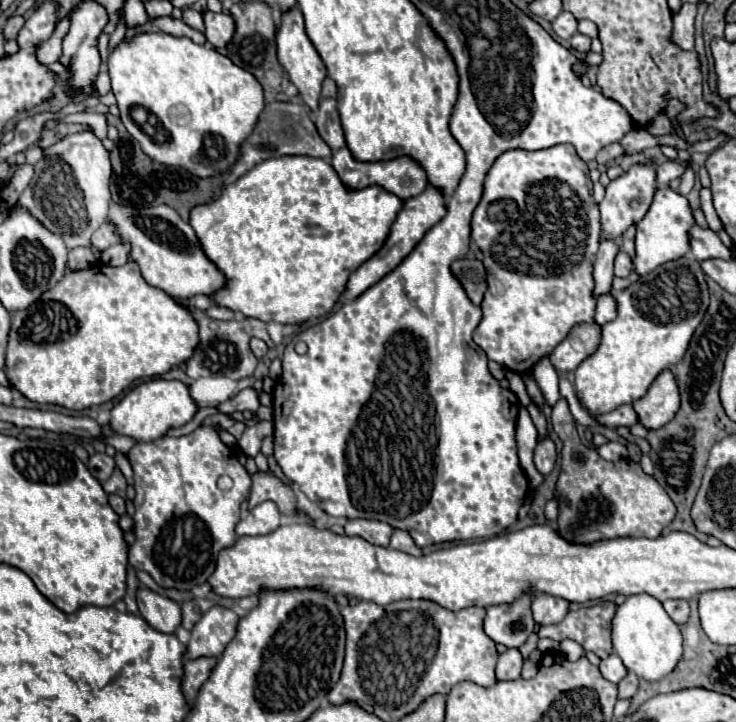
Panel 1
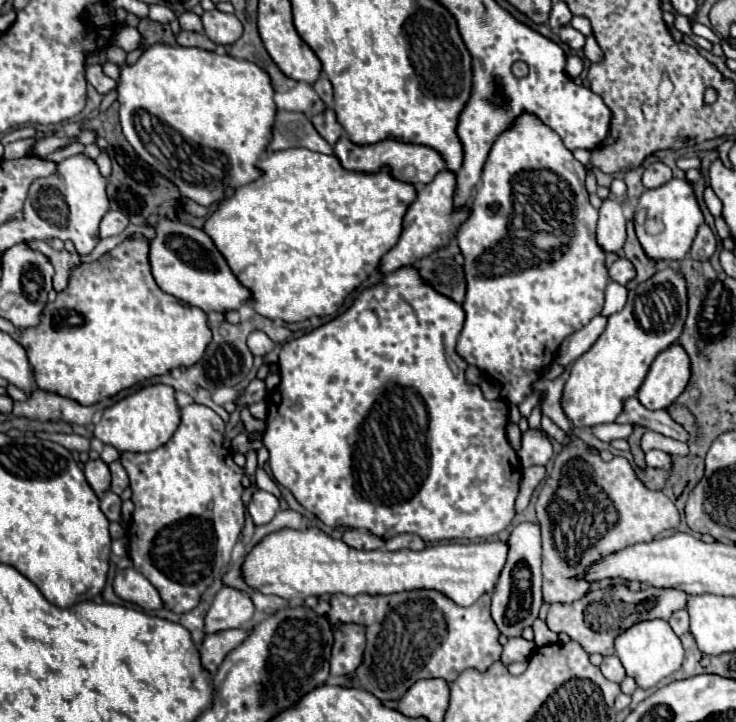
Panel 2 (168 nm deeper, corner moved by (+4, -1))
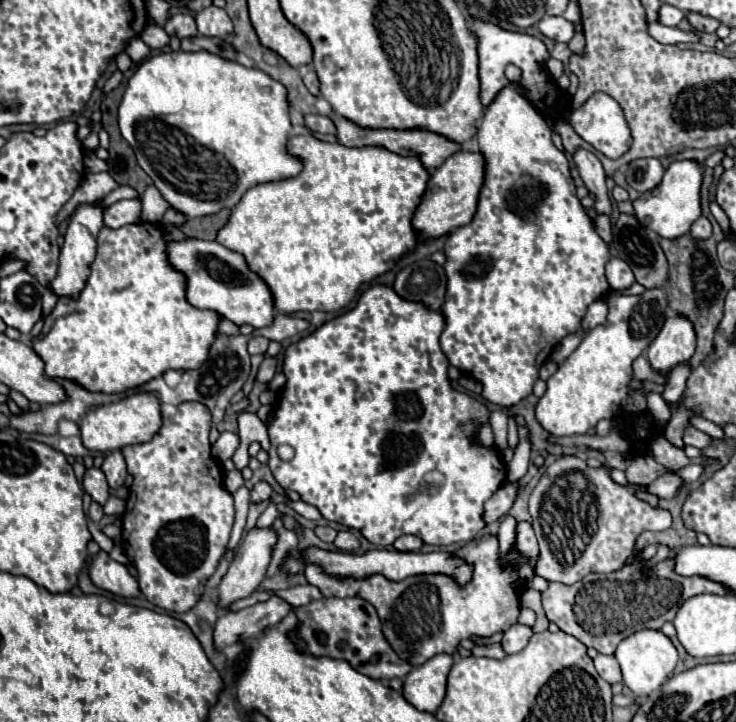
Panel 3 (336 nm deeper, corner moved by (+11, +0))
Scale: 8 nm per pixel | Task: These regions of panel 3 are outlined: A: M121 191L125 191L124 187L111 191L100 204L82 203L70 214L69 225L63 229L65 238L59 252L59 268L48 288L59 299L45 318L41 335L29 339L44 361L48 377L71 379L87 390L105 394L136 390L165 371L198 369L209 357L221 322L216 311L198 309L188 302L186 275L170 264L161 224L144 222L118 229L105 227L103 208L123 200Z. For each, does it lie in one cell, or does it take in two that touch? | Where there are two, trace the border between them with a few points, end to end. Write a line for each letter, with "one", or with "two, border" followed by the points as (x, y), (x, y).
A: two, border (104, 225), (98, 231), (95, 255), (83, 288), (75, 298), (59, 298)

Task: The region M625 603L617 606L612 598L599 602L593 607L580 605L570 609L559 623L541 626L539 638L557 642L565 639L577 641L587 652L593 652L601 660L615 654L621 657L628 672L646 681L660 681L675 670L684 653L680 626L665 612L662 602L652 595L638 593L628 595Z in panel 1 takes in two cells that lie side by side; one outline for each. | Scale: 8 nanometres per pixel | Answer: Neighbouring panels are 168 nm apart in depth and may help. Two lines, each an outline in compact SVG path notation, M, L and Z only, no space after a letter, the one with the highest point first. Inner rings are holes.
M628 595L625 603L617 606L612 620L612 645L628 672L646 681L660 681L675 670L684 653L680 626L665 612L662 602L652 595Z
M612 598L599 602L593 607L580 605L570 609L559 623L541 626L539 638L557 642L565 639L577 641L587 652L593 652L601 660L612 655L612 620L617 605Z

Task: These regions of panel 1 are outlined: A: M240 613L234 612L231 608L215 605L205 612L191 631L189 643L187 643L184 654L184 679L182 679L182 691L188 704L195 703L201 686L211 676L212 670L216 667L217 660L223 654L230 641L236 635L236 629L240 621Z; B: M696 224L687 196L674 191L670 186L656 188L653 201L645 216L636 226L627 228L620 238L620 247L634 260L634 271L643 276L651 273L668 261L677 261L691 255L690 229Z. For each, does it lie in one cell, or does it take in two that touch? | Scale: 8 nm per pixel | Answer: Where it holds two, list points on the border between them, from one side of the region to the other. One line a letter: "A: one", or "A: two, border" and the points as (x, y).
A: two, border (218, 657), (206, 655), (199, 656), (196, 659), (185, 659)
B: two, border (636, 226), (634, 238), (635, 254), (633, 258)

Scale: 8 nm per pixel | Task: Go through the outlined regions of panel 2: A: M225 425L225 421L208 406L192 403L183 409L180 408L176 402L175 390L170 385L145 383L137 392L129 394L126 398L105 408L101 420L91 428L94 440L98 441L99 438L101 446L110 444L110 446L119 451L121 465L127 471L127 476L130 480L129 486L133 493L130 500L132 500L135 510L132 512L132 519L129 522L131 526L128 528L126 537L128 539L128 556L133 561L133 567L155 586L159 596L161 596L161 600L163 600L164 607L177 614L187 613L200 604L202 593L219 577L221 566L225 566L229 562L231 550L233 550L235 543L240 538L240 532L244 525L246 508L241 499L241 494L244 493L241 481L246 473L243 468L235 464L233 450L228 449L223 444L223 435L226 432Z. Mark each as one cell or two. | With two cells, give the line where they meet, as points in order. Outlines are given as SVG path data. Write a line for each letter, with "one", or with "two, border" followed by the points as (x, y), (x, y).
A: two, border (181, 408), (176, 430), (161, 445), (149, 451), (136, 452), (125, 450), (120, 453)

